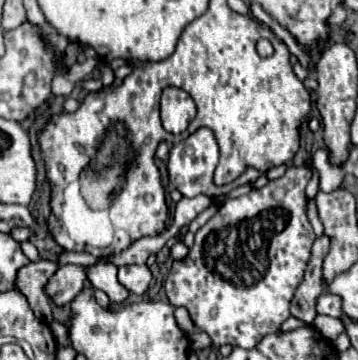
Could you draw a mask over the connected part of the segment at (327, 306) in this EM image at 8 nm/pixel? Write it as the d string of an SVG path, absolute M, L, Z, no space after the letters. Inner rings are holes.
M324 291L318 299L316 311L322 315L330 315L330 317L342 317L342 299L338 295Z

